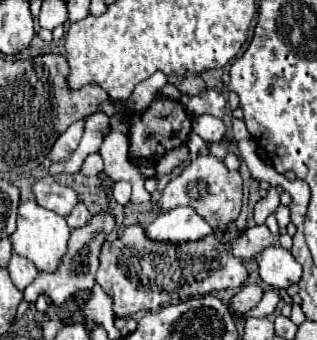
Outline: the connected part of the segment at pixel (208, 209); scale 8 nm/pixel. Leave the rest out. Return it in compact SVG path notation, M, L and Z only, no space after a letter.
M198 155L178 177L170 179L152 211L170 211L174 207L192 207L212 229L226 231L228 225L238 219L242 209L242 177L238 171L230 171L214 155Z

